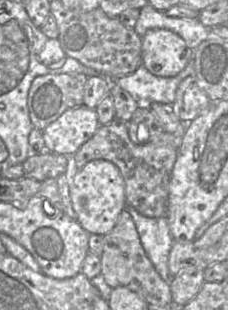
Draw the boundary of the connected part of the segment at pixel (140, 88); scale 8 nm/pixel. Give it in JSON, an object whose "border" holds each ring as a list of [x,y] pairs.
{"border":[[[191,59],[178,75],[171,78],[157,77],[144,66],[140,66],[128,76],[110,80],[113,86],[129,92],[142,106],[150,103],[172,105],[178,86],[194,74],[194,62]]]}

